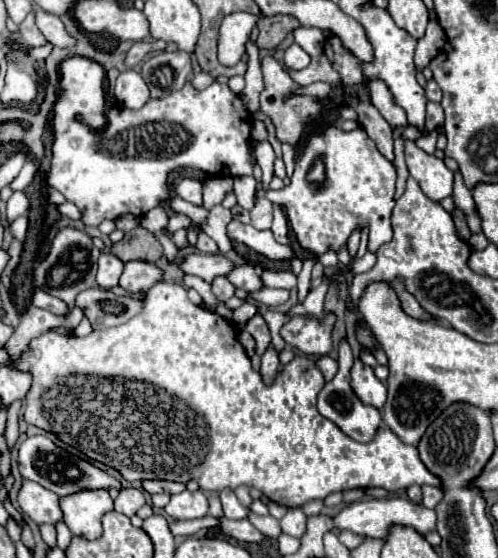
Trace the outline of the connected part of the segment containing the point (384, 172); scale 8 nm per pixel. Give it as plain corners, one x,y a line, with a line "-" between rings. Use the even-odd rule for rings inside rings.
328,127
320,135
310,135
302,155
296,161
290,185
282,191
270,191
270,201
280,203
286,211
288,223
302,245
302,249
320,257
328,249
338,253
348,245
348,237
356,229
368,227
368,251
376,253
380,245
392,241
390,213
394,209
396,191
396,169
376,149
376,143
366,135
364,129
342,131
-
316,161
324,163
324,183
308,179
310,169

